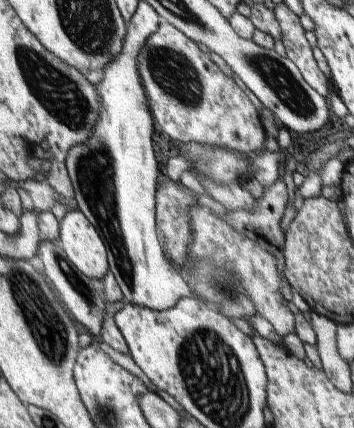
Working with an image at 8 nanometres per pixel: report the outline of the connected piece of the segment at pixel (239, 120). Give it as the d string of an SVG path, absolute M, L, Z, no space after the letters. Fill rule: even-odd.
M160 22L139 54L139 73L155 124L180 143L218 145L242 154L264 150L267 134L246 92L203 52L196 41L168 22Z

